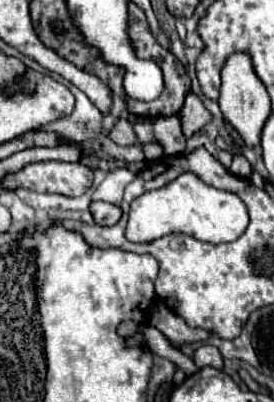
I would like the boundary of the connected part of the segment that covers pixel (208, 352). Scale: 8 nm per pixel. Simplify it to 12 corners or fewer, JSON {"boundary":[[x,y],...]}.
{"boundary":[[199,346],[193,354],[197,368],[223,370],[223,356],[215,346]]}

